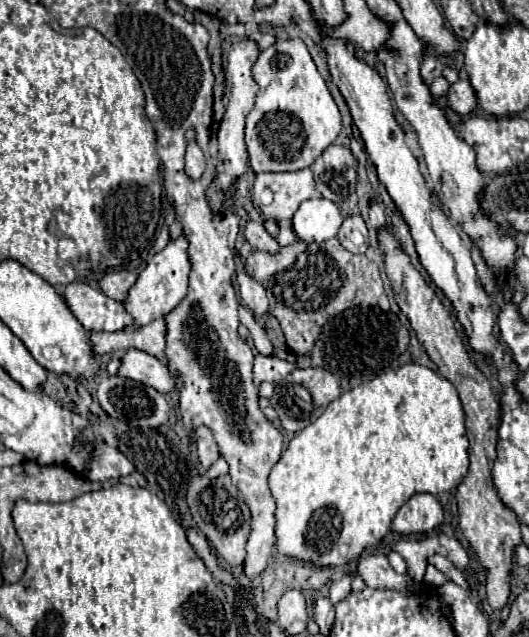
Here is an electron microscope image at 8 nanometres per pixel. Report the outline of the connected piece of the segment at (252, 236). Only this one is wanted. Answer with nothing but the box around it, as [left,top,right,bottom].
[243,221,279,253]

